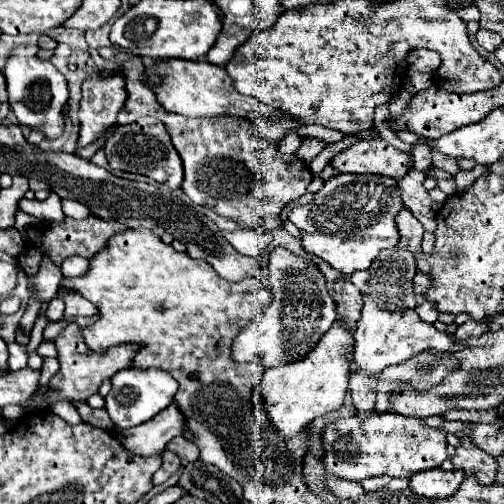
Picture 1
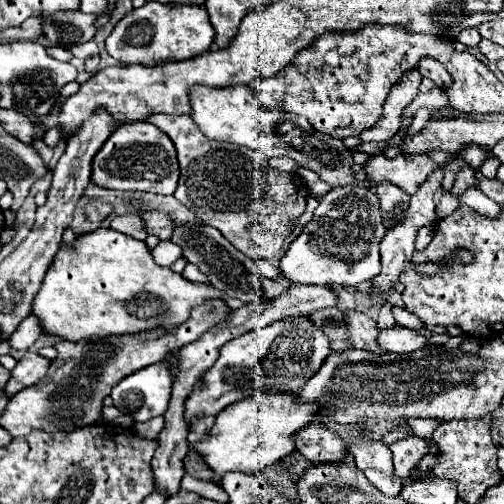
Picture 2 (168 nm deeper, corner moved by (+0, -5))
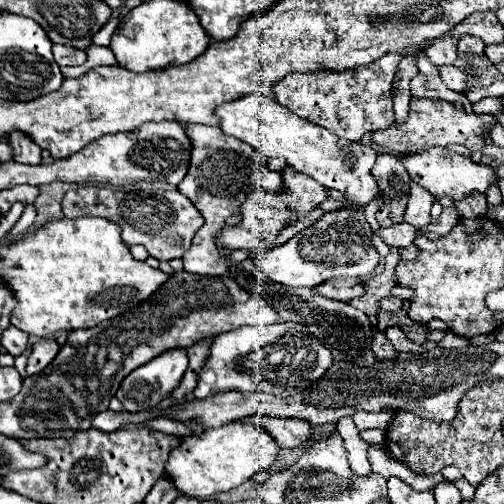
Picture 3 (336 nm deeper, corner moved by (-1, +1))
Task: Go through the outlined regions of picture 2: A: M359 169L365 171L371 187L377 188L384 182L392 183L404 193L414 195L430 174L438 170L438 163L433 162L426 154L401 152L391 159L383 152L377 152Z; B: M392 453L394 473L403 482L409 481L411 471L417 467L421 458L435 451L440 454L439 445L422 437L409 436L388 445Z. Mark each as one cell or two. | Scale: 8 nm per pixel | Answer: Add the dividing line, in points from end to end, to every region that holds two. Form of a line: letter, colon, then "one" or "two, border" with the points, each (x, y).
A: one
B: one

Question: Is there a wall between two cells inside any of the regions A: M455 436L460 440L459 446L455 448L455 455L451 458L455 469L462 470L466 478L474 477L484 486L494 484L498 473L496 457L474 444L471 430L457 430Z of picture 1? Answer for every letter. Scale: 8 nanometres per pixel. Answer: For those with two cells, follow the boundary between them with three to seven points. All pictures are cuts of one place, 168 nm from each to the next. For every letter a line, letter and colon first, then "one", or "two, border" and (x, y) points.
A: one

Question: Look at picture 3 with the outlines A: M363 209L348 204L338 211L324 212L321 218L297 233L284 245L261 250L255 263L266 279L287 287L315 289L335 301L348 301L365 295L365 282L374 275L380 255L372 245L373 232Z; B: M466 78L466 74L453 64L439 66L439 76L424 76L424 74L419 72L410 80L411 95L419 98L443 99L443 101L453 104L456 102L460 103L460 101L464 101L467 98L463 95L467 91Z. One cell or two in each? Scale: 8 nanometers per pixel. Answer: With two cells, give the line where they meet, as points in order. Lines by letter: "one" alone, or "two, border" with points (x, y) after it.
A: two, border (365, 281), (359, 276), (337, 276), (328, 278), (313, 288)
B: two, border (439, 75), (439, 78), (446, 85), (457, 92), (463, 93)

